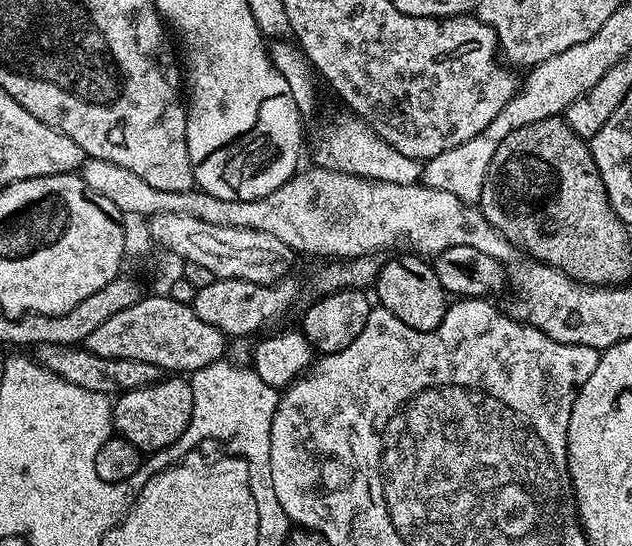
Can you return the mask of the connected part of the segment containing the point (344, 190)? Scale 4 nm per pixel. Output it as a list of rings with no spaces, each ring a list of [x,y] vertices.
[[[94,157],[88,158],[85,164],[81,166],[79,176],[85,180],[87,187],[91,187],[91,191],[103,195],[103,199],[111,199],[111,203],[115,203],[118,214],[134,213],[135,216],[142,217],[142,219],[163,215],[164,213],[191,215],[197,219],[203,219],[205,223],[215,223],[221,227],[239,227],[240,229],[250,229],[251,231],[263,231],[267,235],[275,235],[275,239],[279,239],[279,243],[283,243],[288,249],[293,250],[294,254],[315,253],[321,257],[329,257],[325,259],[352,259],[354,257],[373,255],[378,252],[376,249],[381,249],[384,245],[393,245],[396,241],[406,241],[413,248],[410,250],[414,254],[436,255],[447,251],[447,247],[475,247],[477,245],[477,237],[479,237],[477,233],[481,231],[481,237],[483,237],[483,233],[491,228],[487,227],[487,222],[489,221],[476,204],[459,199],[455,195],[451,195],[449,191],[432,189],[430,185],[424,183],[400,185],[399,183],[372,181],[366,177],[347,175],[343,171],[331,171],[330,169],[318,169],[316,167],[308,168],[302,168],[294,173],[291,179],[287,179],[287,183],[283,183],[283,187],[275,187],[275,191],[271,191],[271,195],[263,195],[263,199],[247,199],[246,201],[240,201],[239,199],[215,199],[215,195],[207,195],[202,189],[196,187],[187,191],[159,191],[159,187],[151,187],[151,183],[146,183],[143,179],[139,179],[139,175],[135,175],[135,171],[127,171],[127,167],[119,167],[119,163],[107,163],[107,159],[95,159]]]

